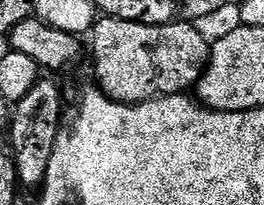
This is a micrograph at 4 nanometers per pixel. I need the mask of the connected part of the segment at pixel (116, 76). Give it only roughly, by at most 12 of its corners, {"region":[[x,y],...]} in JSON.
{"region":[[97,18],[100,94],[137,104],[187,92],[210,50],[188,21]]}

